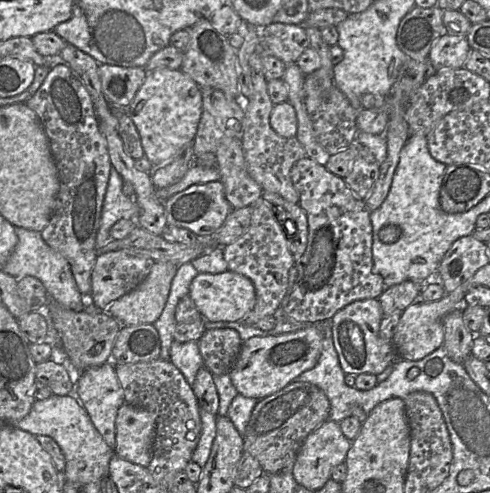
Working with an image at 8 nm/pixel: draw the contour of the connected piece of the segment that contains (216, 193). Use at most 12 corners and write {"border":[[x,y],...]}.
{"border":[[220,181],[164,201],[167,224],[211,236],[233,209]]}

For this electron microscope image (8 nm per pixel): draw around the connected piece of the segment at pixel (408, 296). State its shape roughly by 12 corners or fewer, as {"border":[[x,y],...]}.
{"border":[[410,280],[385,288],[382,317],[404,311],[419,299],[421,284]]}

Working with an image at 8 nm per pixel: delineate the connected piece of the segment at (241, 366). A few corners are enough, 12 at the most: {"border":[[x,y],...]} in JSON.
{"border":[[316,326],[244,341],[229,376],[264,399],[313,368]]}

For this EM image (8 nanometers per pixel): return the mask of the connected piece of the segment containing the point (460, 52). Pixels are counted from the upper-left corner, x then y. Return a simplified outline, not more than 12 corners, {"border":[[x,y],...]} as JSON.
{"border":[[445,34],[433,44],[436,69],[462,68],[471,50],[466,36]]}

